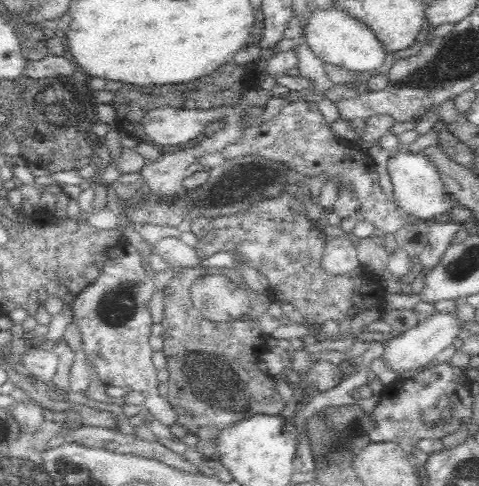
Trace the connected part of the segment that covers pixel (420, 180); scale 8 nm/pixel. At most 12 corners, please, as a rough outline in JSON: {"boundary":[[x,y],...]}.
{"boundary":[[398,148],[388,159],[394,202],[414,221],[451,212],[426,155]]}

